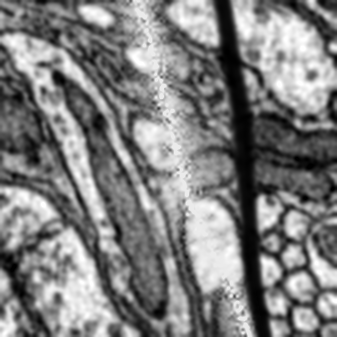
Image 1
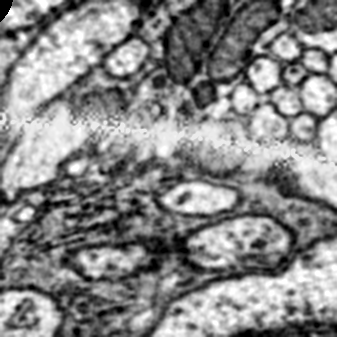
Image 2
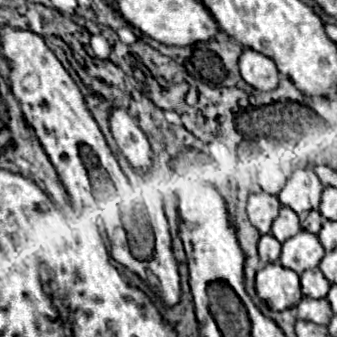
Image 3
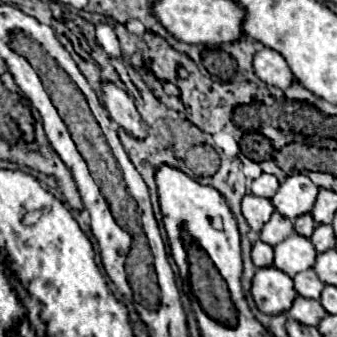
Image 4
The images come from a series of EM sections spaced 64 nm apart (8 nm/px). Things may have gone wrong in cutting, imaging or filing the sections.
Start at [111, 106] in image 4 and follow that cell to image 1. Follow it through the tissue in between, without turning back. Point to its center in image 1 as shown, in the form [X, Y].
[146, 135]

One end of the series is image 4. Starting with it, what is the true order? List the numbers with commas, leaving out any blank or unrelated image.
4, 1, 3, 2

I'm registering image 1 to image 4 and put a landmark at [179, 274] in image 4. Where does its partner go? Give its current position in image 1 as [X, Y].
[198, 298]

